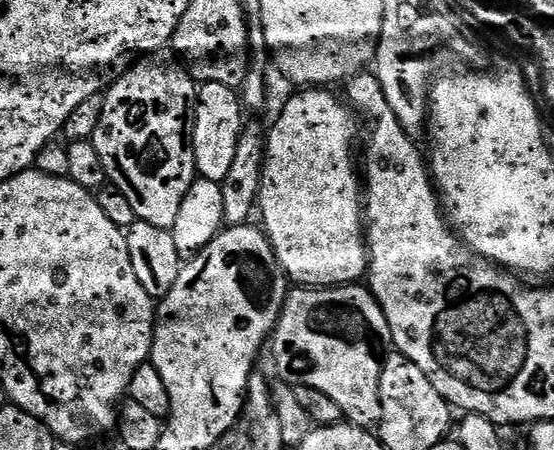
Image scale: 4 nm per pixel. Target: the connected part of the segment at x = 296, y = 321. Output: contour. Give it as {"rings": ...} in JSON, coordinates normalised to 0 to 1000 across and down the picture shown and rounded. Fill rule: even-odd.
{"rings":[[[646,636],[605,638],[605,640],[551,640],[527,638],[518,651],[518,669],[511,673],[511,696],[504,702],[504,718],[496,724],[496,736],[486,756],[486,782],[496,789],[496,818],[504,824],[504,836],[518,853],[549,853],[554,862],[563,862],[569,871],[578,871],[590,889],[599,889],[616,913],[621,916],[625,931],[639,942],[643,951],[675,953],[688,929],[688,884],[684,882],[684,851],[691,829],[693,802],[684,800],[684,782],[677,776],[677,764],[690,756],[697,758],[706,744],[706,729],[699,722],[695,698],[688,680],[670,656],[661,638],[644,640]]]}

